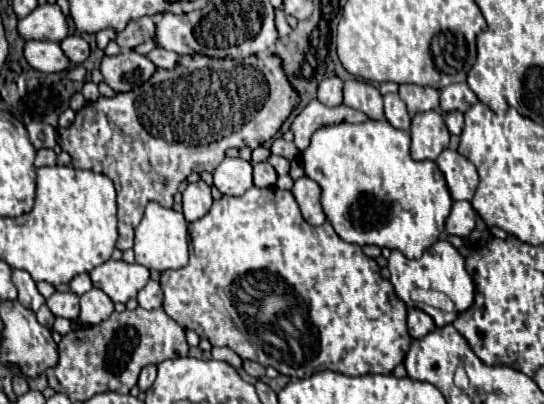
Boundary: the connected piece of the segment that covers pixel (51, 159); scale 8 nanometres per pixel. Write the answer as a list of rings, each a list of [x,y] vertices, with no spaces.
[[[40,149],[36,153],[36,161],[34,161],[34,167],[44,167],[44,165],[56,165],[58,157],[52,149]]]

